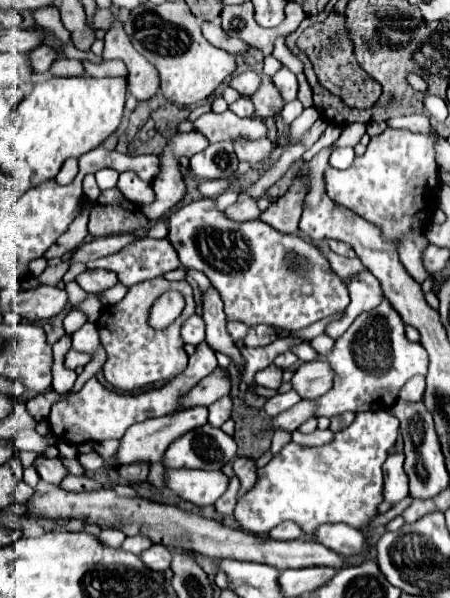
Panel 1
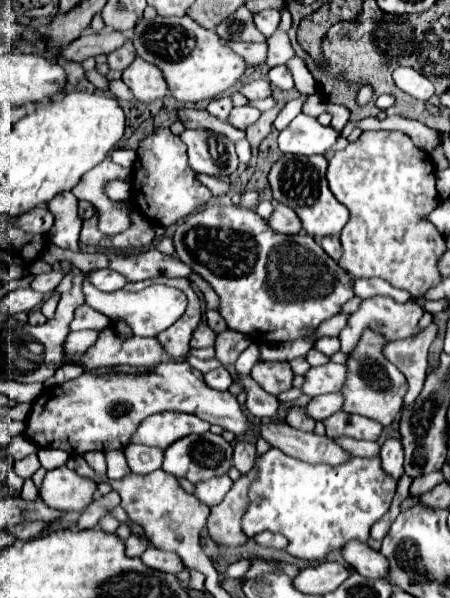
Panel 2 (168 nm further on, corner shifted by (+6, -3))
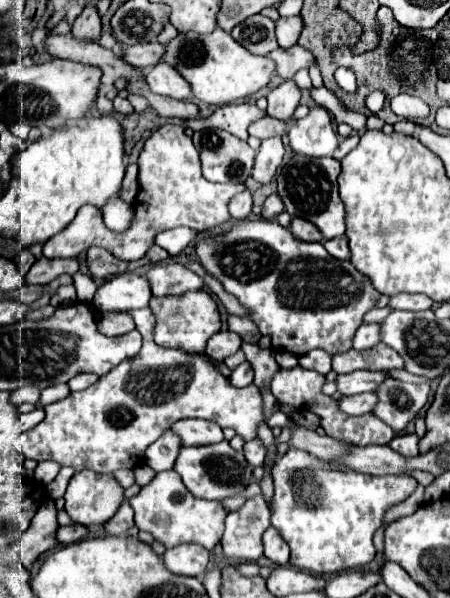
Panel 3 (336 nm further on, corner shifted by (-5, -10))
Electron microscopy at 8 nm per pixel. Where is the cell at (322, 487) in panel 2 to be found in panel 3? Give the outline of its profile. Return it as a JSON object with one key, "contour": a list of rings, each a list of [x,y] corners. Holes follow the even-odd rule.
{"contour":[[[290,447],[290,451],[274,463],[272,479],[274,479],[274,497],[270,505],[272,511],[270,523],[290,545],[289,565],[304,569],[312,575],[340,573],[370,563],[376,555],[372,537],[376,529],[382,525],[386,511],[402,503],[406,497],[410,497],[418,485],[416,479],[408,475],[372,477],[354,471],[336,471],[336,467],[328,467],[328,463],[320,463],[320,459],[308,455],[306,451],[296,451],[294,447]]]}

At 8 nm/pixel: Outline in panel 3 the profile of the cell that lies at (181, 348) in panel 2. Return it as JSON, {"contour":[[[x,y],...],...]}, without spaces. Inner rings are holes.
{"contour":[[[198,289],[198,291],[186,291],[184,295],[166,295],[166,297],[152,297],[150,307],[154,309],[156,316],[156,327],[154,330],[154,341],[159,346],[176,348],[186,351],[188,355],[202,355],[206,341],[220,331],[220,313],[210,297],[208,291]],[[170,313],[180,313],[180,315],[170,315]]]}

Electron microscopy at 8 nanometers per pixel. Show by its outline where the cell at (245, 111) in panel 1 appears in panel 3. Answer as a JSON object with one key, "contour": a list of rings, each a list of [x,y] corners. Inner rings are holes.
{"contour":[[[270,115],[254,121],[250,127],[248,127],[248,133],[252,137],[258,137],[258,139],[268,139],[272,135],[282,135],[284,133],[284,121],[278,121],[278,119],[272,119]]]}

